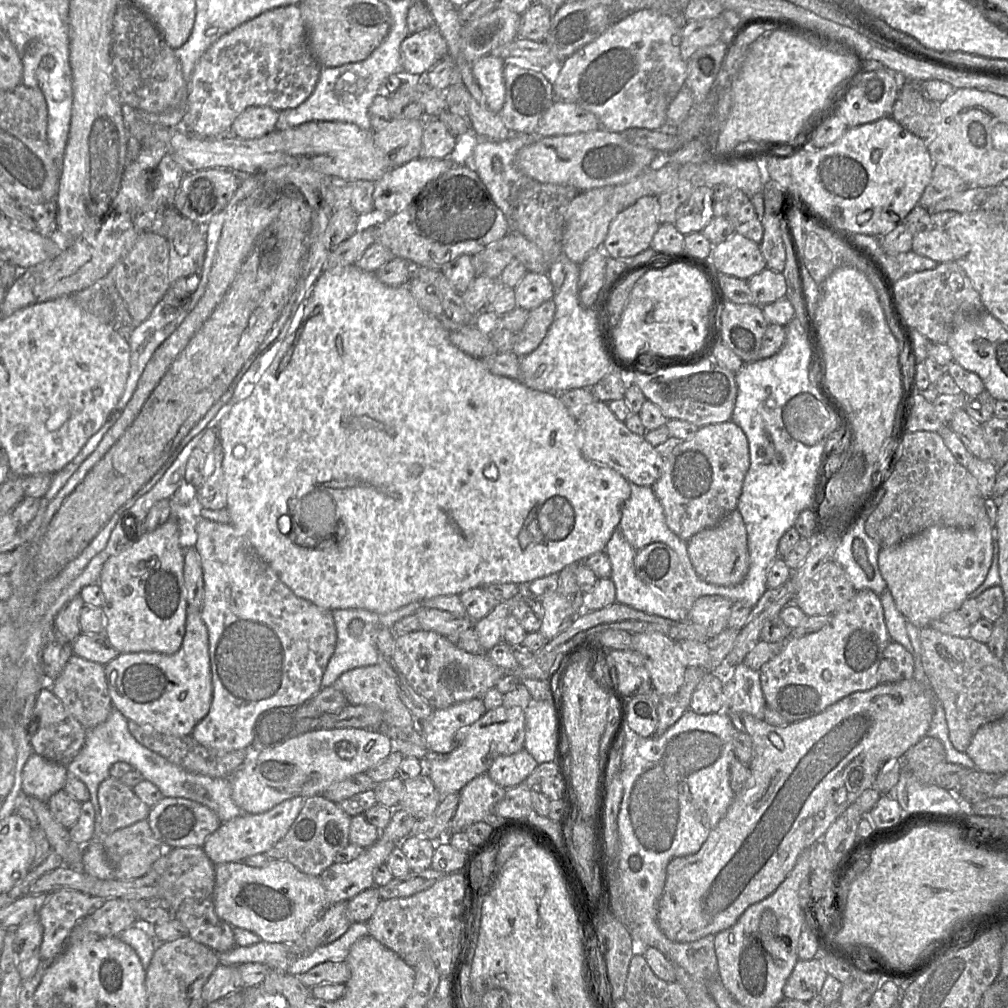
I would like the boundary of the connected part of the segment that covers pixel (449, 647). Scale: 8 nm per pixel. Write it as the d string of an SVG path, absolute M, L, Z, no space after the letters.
M419 630L396 635L392 662L416 693L434 709L442 709L481 698L505 675L505 670L494 664L487 653L469 653L458 648L446 636Z

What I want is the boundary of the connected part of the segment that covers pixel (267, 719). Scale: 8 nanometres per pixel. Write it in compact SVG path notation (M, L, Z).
M295 707L273 708L258 717L254 726L254 739L249 749L250 755L312 731L312 719L318 716L296 720L294 709Z

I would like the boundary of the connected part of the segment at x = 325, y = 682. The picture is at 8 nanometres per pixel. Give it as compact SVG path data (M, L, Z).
M412 602L395 611L377 614L365 609L337 609L333 610L333 619L336 628L335 650L324 671L321 687L331 686L341 674L358 667L371 666L378 663L380 654L374 641L374 632L378 626L392 628L400 619L414 615L421 607L420 602Z

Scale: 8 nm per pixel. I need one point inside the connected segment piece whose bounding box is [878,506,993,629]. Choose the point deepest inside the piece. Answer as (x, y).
(930, 574)

